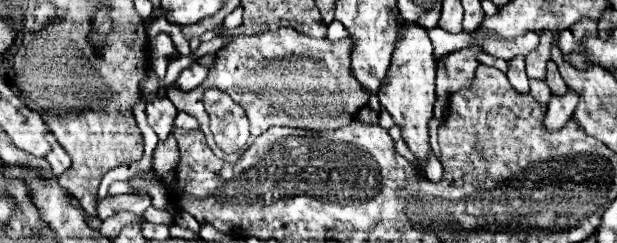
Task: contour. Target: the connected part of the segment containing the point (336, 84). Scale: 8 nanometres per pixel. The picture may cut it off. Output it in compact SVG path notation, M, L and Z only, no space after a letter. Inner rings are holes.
M280 28L280 30L276 30L276 32L262 32L262 34L254 34L254 36L236 36L234 40L230 40L230 42L218 52L216 64L210 68L210 70L214 70L214 78L212 78L212 86L210 87L221 89L231 96L231 84L264 84L262 78L266 78L266 84L282 84L282 88L276 88L276 90L282 90L282 98L278 98L278 100L274 100L274 94L268 94L268 92L246 92L246 94L240 94L240 96L242 96L242 98L240 98L240 104L242 104L242 108L246 110L248 120L250 120L250 138L255 139L266 132L266 130L270 128L270 124L272 124L272 126L308 128L308 130L316 130L316 132L320 132L320 130L336 130L336 128L346 126L346 124L352 120L352 116L356 116L356 112L358 112L362 106L366 106L368 100L370 100L368 90L364 90L364 86L362 86L360 82L356 82L356 76L352 74L352 66L350 66L352 48L354 48L354 44L352 44L352 38L350 38L350 36L348 36L348 38L342 38L342 40L336 40L336 42L330 42L328 38L310 38L310 36L306 36L306 34L296 32L294 28ZM296 84L304 84L304 90L298 90Z

